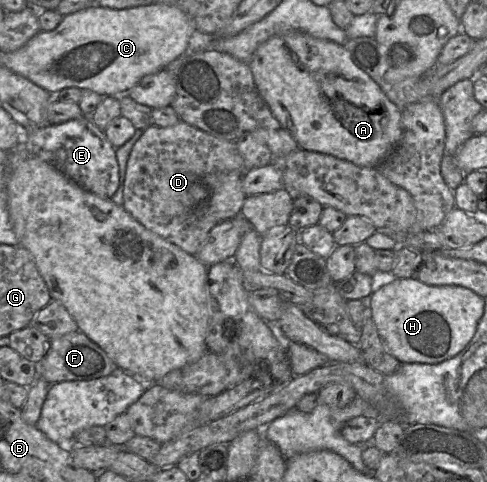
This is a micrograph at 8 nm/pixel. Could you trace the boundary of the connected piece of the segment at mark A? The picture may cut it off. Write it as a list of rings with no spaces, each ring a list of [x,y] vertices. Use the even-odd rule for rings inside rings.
[[[291,32],[273,36],[259,45],[249,66],[260,96],[302,149],[328,154],[361,167],[376,167],[401,139],[403,111],[353,62],[344,45],[303,32]]]

